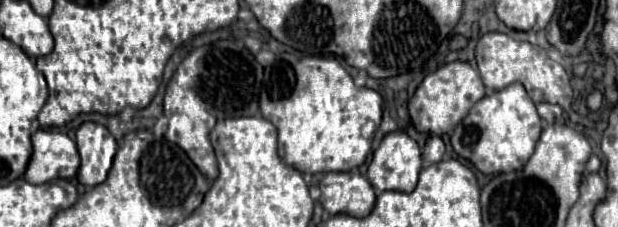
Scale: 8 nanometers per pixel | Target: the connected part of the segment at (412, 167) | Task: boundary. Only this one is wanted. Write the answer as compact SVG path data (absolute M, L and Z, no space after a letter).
M390 132L368 166L368 180L378 190L412 192L422 168L420 146L406 132Z

